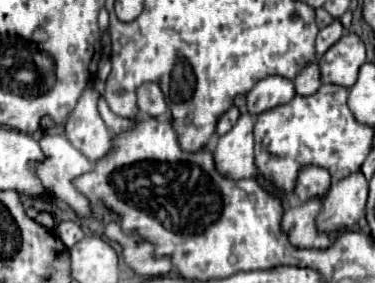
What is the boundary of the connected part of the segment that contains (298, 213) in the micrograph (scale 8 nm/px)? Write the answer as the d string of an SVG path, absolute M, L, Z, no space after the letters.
M313 197L301 203L299 207L291 207L285 211L283 229L287 231L293 245L319 247L319 249L325 249L331 245L331 241L327 241L327 233L317 233L315 219L321 213L321 207L323 207L323 199Z

